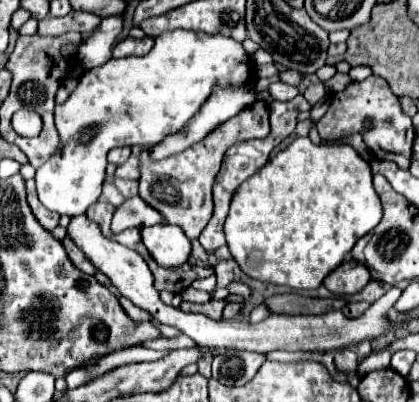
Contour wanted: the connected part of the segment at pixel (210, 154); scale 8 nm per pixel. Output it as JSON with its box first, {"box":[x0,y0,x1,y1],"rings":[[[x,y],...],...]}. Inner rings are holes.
{"box":[139,101,271,239],"rings":[[[255,101],[253,105],[245,107],[241,113],[237,113],[233,119],[225,121],[217,129],[213,129],[203,141],[191,145],[189,149],[181,151],[179,155],[171,155],[171,159],[163,159],[155,163],[151,159],[151,149],[143,149],[139,155],[139,197],[143,197],[151,207],[163,213],[165,221],[171,225],[181,227],[187,231],[189,239],[197,239],[201,229],[207,225],[213,213],[213,183],[215,175],[219,173],[221,159],[225,151],[247,139],[267,137],[271,131],[269,125],[269,103],[267,101]]]}

